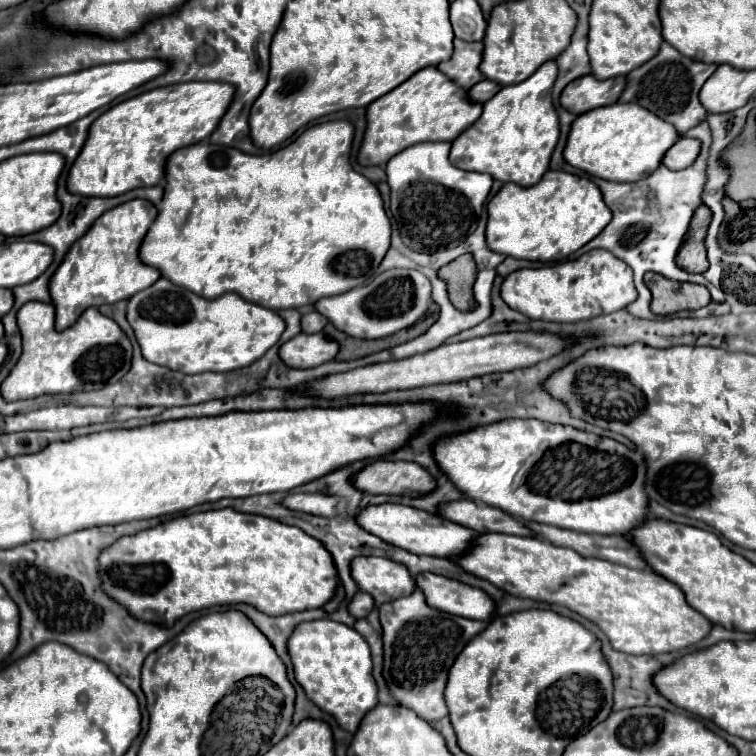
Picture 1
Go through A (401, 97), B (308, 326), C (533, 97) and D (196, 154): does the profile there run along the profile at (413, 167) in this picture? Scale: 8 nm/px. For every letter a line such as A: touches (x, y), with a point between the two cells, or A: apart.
A: touches (412, 145)
B: apart
C: touches (466, 169)
D: touches (390, 219)

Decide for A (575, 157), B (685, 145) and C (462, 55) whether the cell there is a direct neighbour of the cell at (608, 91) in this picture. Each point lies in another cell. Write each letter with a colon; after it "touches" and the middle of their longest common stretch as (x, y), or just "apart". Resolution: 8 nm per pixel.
A: touches (596, 107)
B: apart
C: apart

